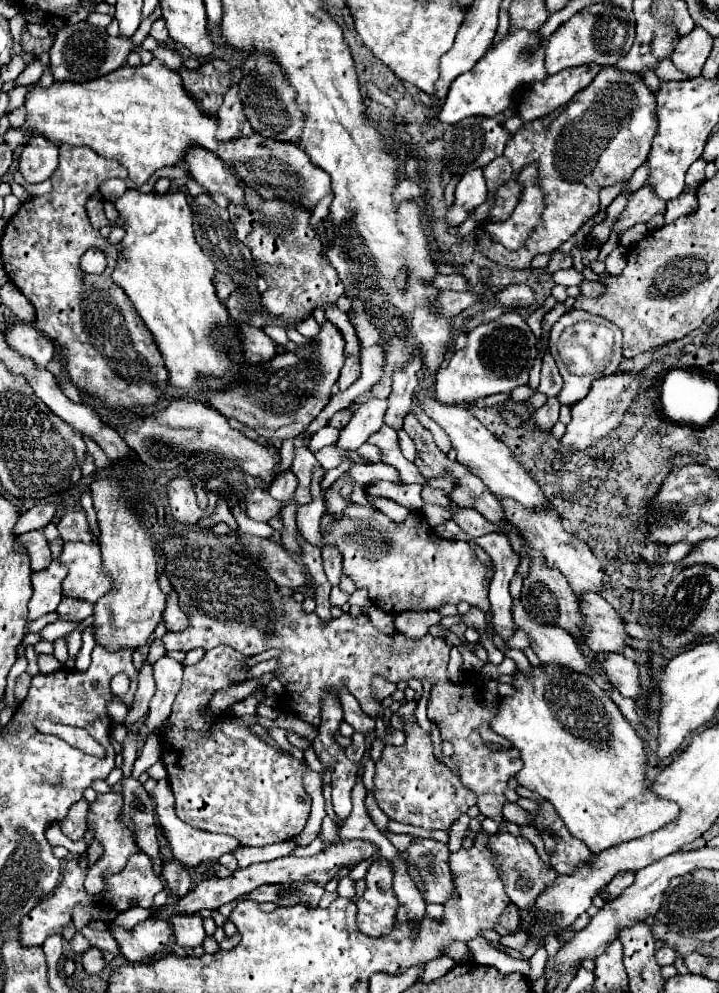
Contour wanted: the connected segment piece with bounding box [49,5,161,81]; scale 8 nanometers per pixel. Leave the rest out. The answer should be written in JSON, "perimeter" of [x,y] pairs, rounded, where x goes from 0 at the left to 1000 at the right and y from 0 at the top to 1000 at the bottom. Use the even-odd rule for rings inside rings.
{"perimeter":[[[218,5],[218,9],[213,11],[210,17],[196,21],[193,29],[188,31],[188,35],[182,39],[154,37],[143,27],[132,27],[132,25],[124,25],[124,23],[107,23],[102,27],[96,27],[96,25],[85,27],[76,33],[76,41],[74,41],[74,47],[68,51],[74,78],[79,82],[121,82],[121,80],[135,80],[135,78],[143,78],[143,76],[166,69],[168,65],[174,65],[177,55],[196,47],[196,43],[207,35],[210,25],[218,19],[224,19],[224,5]]]}

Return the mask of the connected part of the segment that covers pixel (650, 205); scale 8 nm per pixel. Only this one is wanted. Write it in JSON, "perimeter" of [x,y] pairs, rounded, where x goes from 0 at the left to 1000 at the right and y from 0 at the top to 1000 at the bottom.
{"perimeter":[[[894,186],[886,194],[875,198],[869,210],[855,221],[855,227],[850,229],[850,233],[864,237],[883,225],[900,225],[911,215],[919,215],[919,212],[925,212],[925,204],[919,204],[919,200],[908,196],[905,188]]]}

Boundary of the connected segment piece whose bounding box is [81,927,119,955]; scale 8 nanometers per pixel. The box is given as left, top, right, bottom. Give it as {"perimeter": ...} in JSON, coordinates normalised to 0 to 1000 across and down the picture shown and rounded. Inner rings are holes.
{"perimeter":[[[115,934],[113,940],[127,952],[132,952],[143,958],[154,958],[157,962],[166,962],[166,954],[163,954],[160,946],[152,944],[152,938],[135,938],[135,936],[127,936],[127,934]]]}

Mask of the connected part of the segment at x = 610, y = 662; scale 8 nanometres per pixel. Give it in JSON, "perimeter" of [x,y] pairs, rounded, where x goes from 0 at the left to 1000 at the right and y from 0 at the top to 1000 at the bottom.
{"perimeter":[[[836,658],[836,660],[839,660],[839,674],[847,680],[844,684],[850,686],[850,690],[861,694],[866,702],[886,704],[886,700],[892,698],[886,670],[880,666],[872,666],[861,658]]]}

